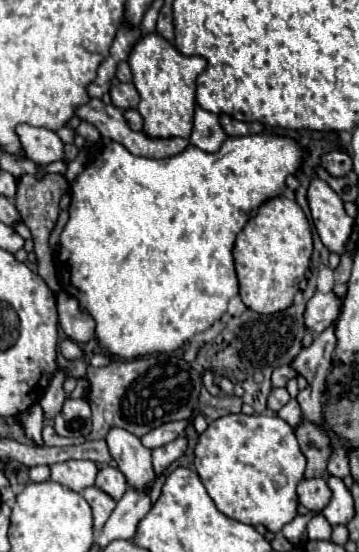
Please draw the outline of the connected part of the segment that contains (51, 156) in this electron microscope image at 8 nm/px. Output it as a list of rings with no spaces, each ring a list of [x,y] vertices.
[[[21,124],[17,126],[17,136],[25,156],[35,164],[51,164],[55,160],[63,160],[63,142],[53,130]]]

